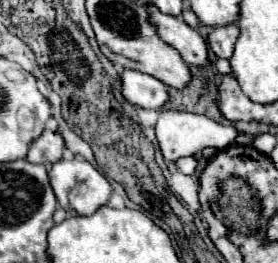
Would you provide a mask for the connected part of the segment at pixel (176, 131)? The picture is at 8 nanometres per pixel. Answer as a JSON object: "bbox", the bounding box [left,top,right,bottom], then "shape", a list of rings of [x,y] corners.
{"bbox":[156,111,236,161],"shape":[[[162,111],[156,123],[156,139],[160,143],[160,149],[166,159],[176,161],[180,157],[196,155],[204,147],[216,147],[216,149],[226,149],[236,141],[236,127],[232,125],[220,125],[204,115],[194,115],[194,113],[182,113],[182,111]]]}

